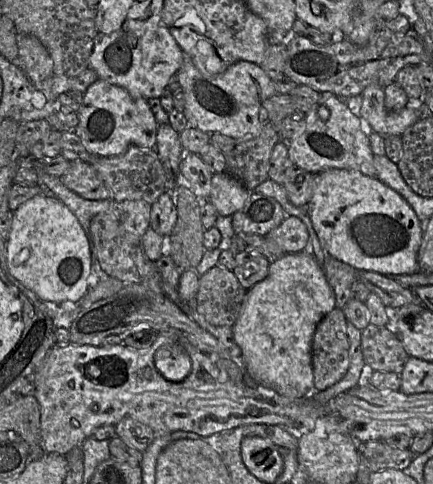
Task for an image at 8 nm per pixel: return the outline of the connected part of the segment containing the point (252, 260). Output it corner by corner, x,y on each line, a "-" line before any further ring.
239,252
235,253
233,272
240,284
249,290
268,276
270,263
262,255

